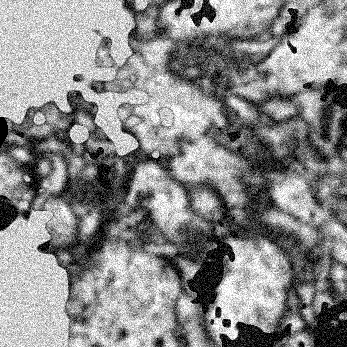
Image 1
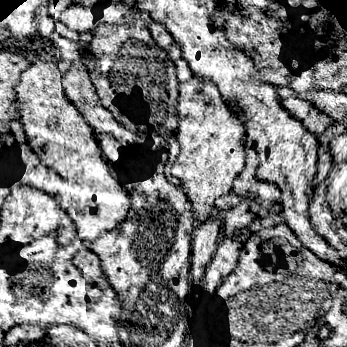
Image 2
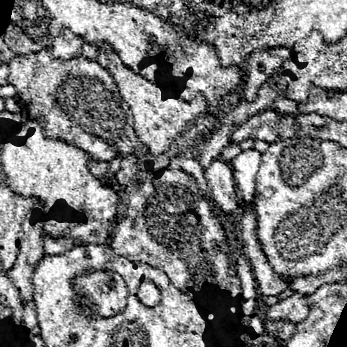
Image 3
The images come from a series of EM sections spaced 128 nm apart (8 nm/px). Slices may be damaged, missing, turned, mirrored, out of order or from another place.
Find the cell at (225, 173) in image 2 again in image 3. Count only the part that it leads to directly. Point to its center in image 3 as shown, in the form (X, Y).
(159, 115)

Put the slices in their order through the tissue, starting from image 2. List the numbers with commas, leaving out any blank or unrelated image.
2, 3, 1

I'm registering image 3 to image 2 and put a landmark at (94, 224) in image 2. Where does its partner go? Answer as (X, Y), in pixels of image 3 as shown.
(111, 235)

